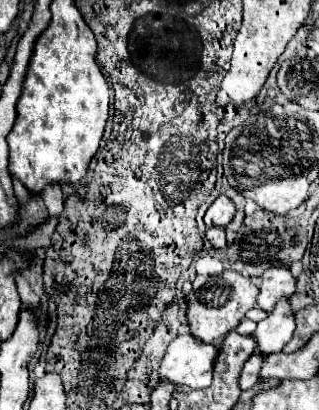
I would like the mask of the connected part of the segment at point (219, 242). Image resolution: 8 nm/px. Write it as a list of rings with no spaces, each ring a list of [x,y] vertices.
[[[212,227],[212,229],[206,229],[206,239],[212,243],[214,249],[226,249],[226,235],[224,235],[224,229],[222,227]]]

